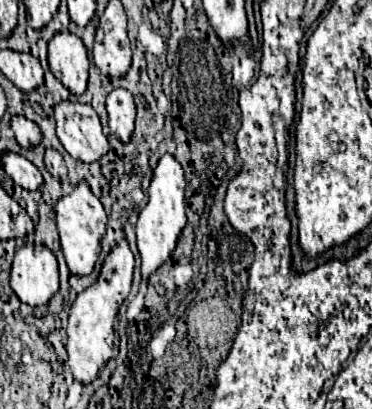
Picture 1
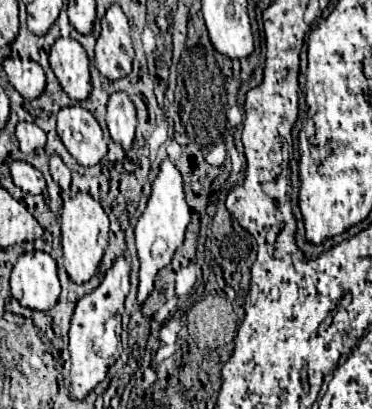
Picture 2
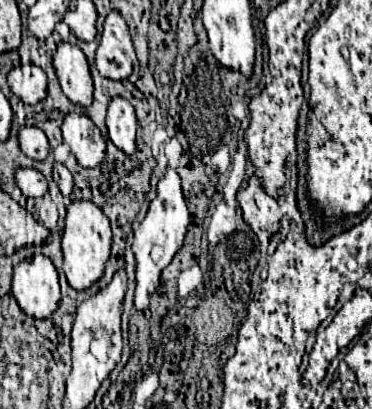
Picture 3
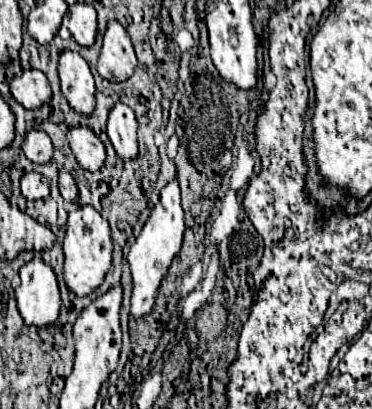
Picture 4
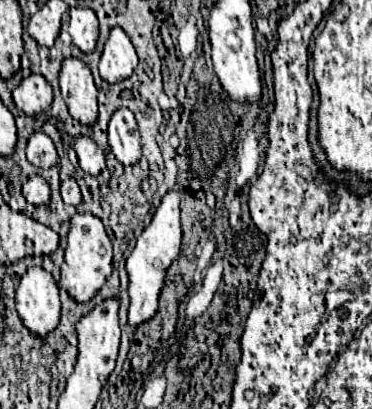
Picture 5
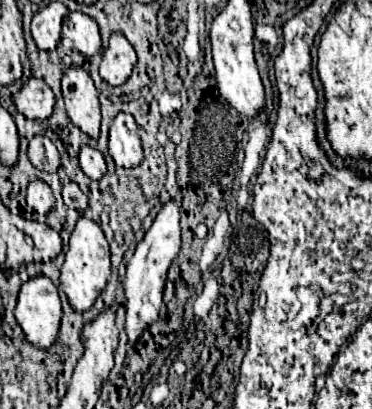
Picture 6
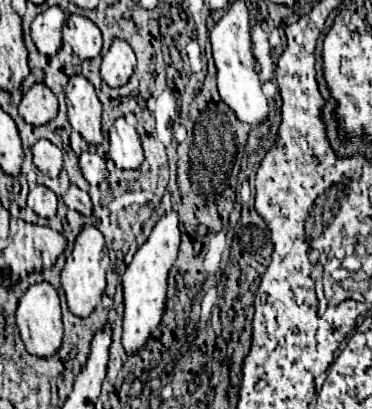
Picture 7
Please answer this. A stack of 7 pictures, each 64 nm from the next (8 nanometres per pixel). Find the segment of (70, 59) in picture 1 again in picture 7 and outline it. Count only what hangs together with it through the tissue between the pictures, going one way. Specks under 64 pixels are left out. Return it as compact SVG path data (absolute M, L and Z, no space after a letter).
M74 76L66 84L66 104L70 124L90 146L100 146L102 130L102 104L94 92L94 86L84 76Z

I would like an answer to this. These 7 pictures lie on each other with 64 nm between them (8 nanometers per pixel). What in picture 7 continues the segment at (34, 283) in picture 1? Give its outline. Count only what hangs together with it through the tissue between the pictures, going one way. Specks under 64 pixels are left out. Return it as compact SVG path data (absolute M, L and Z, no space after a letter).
M48 282L34 284L26 290L26 294L22 296L22 300L18 304L16 324L18 324L20 338L22 338L28 354L38 356L38 358L50 358L60 350L60 344L62 344L62 320L60 320L60 316L62 314L60 314L58 292Z

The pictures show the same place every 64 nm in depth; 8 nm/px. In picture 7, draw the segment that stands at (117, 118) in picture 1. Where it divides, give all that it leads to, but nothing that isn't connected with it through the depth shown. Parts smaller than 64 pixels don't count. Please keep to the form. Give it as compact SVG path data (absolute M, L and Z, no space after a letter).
M118 118L110 128L110 150L108 156L120 170L136 170L144 162L140 136L134 126L124 118Z

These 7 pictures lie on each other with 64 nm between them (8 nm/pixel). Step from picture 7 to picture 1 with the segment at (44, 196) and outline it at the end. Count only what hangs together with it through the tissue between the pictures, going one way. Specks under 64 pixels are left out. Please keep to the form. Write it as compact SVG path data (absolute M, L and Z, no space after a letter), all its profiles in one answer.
M4 152L2 160L4 160L4 170L14 180L14 184L22 186L24 190L40 190L42 188L42 184L44 184L42 174L30 160L26 160L14 152Z

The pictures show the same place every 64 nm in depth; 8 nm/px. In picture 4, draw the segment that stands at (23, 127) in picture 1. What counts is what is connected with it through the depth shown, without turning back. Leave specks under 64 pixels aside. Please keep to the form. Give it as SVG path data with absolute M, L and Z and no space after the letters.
M32 130L26 134L22 150L24 150L26 158L34 164L48 164L54 154L54 146L52 146L48 134L40 132L40 130Z

